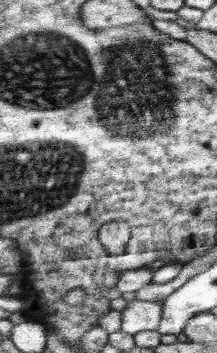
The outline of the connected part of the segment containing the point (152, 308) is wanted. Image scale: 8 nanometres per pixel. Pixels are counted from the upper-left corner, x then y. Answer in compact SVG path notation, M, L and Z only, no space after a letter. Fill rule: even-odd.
M135 298L123 310L123 331L136 336L143 331L159 329L164 314L163 302L152 302Z

